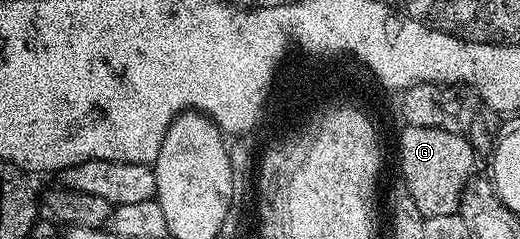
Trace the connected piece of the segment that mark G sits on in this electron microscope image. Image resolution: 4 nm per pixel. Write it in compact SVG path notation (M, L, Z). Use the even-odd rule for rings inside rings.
M406 125L399 136L399 168L407 183L406 195L417 202L424 218L437 214L456 214L465 186L476 175L477 155L466 135L429 126Z

